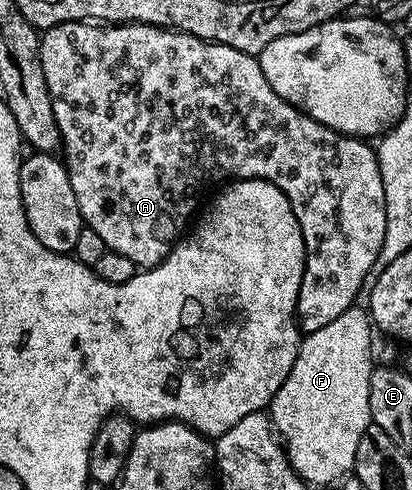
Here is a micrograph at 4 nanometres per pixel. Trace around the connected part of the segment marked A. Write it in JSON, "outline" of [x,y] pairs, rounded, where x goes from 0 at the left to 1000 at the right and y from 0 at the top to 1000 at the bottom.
{"outline":[[[228,43],[148,47],[133,55],[114,55],[100,65],[92,98],[107,141],[107,165],[117,165],[117,190],[126,198],[126,231],[136,231],[136,255],[146,263],[148,306],[160,308],[155,331],[160,351],[167,353],[175,369],[175,394],[184,394],[184,418],[194,418],[201,457],[233,467],[233,476],[243,476],[262,512],[301,516],[301,524],[311,524],[340,549],[374,545],[408,527],[413,510],[444,486],[464,453],[461,437],[468,435],[471,420],[481,414],[481,396],[507,373],[532,371],[529,376],[536,376],[541,369],[573,365],[648,365],[699,402],[718,435],[718,451],[728,451],[728,467],[743,502],[743,539],[738,565],[728,573],[718,637],[718,657],[726,669],[743,680],[779,671],[782,665],[799,663],[803,655],[816,655],[825,639],[862,624],[874,590],[883,582],[883,565],[893,565],[893,549],[903,549],[932,500],[932,467],[937,465],[932,369],[922,361],[922,337],[910,302],[896,300],[888,294],[896,290],[886,282],[830,276],[803,259],[777,255],[777,247],[748,239],[721,218],[689,206],[675,196],[670,182],[650,173],[650,157],[641,157],[641,141],[631,141],[619,114],[583,108],[583,100],[563,100],[553,92],[478,80],[473,71],[459,71],[444,63],[415,63],[400,55],[362,55],[347,47],[284,51],[240,51]]]}

